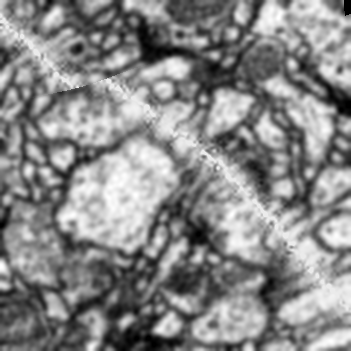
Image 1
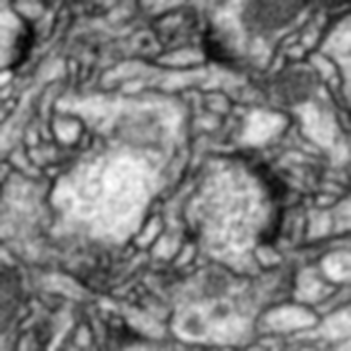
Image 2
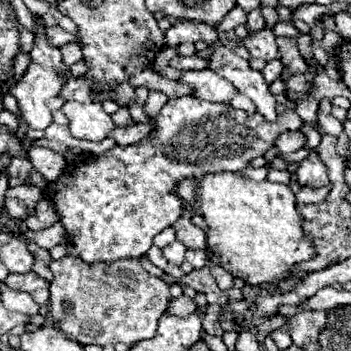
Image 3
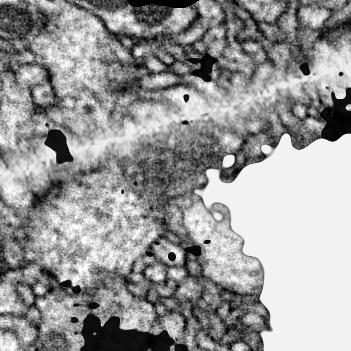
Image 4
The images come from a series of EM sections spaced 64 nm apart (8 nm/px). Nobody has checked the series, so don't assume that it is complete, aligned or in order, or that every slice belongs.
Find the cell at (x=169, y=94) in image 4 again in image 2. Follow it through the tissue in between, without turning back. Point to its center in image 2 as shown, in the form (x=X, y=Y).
(x=172, y=82)

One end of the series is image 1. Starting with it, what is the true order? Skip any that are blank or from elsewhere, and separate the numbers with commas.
1, 2, 3, 4

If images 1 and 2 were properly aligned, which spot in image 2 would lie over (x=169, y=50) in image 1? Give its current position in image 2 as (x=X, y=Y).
(x=233, y=57)

